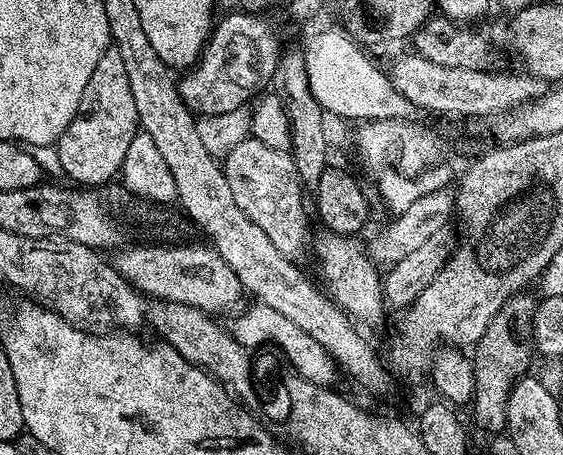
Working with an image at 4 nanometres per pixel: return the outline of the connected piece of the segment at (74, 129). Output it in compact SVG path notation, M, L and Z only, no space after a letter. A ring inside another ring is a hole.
M111 45L107 47L104 57L96 61L96 69L92 69L92 77L84 89L84 97L80 97L80 109L68 125L68 129L64 129L64 133L57 141L56 150L62 166L61 174L67 175L71 179L68 179L71 184L81 185L86 189L102 189L98 187L104 186L109 179L119 178L124 165L124 153L128 153L128 145L132 145L132 137L138 134L140 134L140 128L136 100L132 97L132 85L128 81L128 72L123 58Z

